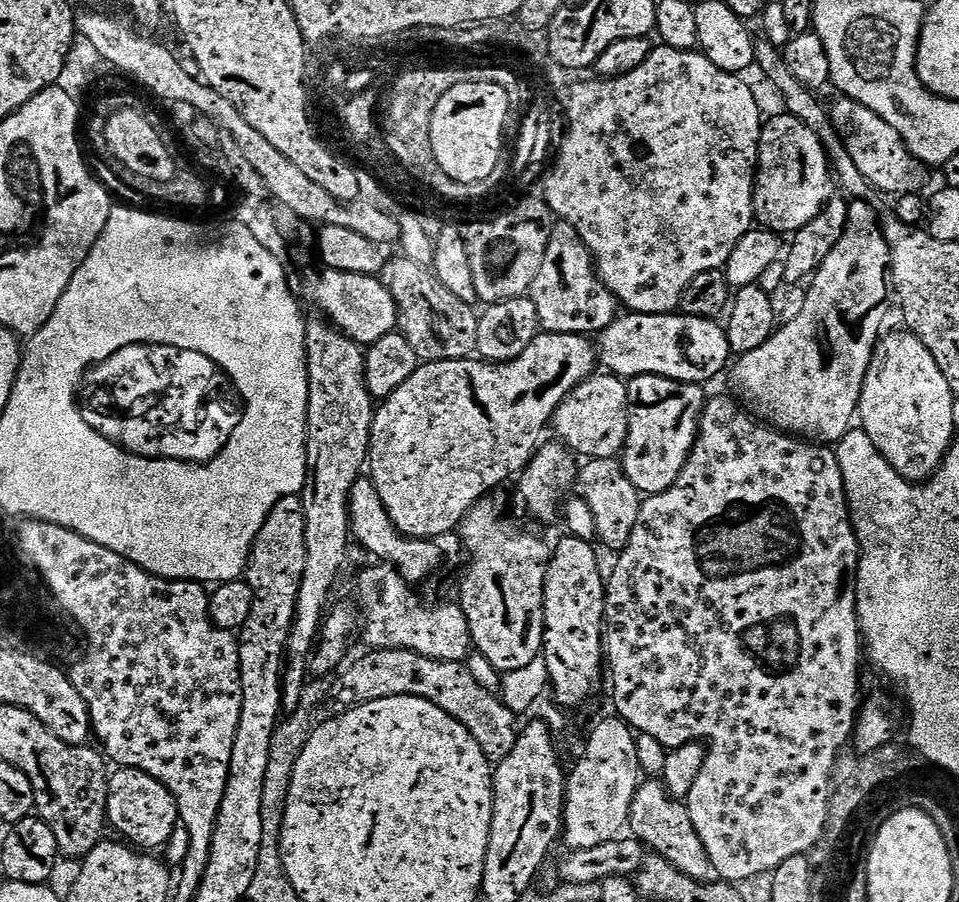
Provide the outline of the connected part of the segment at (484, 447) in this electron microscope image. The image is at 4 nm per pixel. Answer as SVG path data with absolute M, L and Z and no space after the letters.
M541 331L538 336L530 342L526 350L513 360L504 363L491 363L483 358L469 358L466 360L429 360L421 363L398 390L394 390L375 409L372 417L372 442L368 445L367 471L378 490L379 497L382 498L383 505L390 514L390 518L396 523L397 528L405 536L413 541L431 540L441 538L447 532L454 533L461 527L465 516L480 500L487 497L499 484L504 484L508 479L519 477L520 473L528 467L532 456L536 453L538 445L541 443L540 435L544 432L544 427L553 423L558 406L567 396L577 388L580 383L593 375L598 368L598 352L587 335L578 332L546 332Z

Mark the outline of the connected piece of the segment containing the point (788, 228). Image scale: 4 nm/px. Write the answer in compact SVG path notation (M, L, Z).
M783 114L767 119L760 129L759 158L757 160L755 194L752 197L752 212L757 223L777 234L795 234L802 226L814 222L818 214L824 211L829 200L833 199L834 167L828 151L819 138L819 134L810 130L798 118Z

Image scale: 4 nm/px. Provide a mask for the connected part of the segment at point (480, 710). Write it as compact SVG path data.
M405 648L368 650L361 660L354 660L339 673L340 681L330 688L330 700L341 704L341 709L347 710L358 704L391 696L417 696L434 702L450 713L458 723L466 726L480 749L488 755L489 761L498 762L506 758L510 750L514 750L522 729L519 723L516 725L517 713L497 693L486 690L486 686L482 686L474 678L467 663L459 660L435 660Z

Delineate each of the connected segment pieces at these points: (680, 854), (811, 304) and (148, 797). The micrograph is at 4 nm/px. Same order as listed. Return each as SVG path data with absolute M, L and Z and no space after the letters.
M641 779L634 794L634 802L630 806L628 824L631 835L654 850L655 855L666 858L680 872L690 874L695 880L712 882L717 879L716 870L704 849L702 838L698 836L698 830L694 830L694 822L690 822L687 803L683 799L674 798L668 792L663 779Z
M859 198L853 199L851 203L849 203L846 230L842 234L842 238L838 238L838 246L834 246L834 250L830 250L826 262L822 262L822 266L816 269L814 275L811 277L810 283L807 285L806 304L803 307L802 314L789 324L781 323L776 331L772 333L772 337L766 342L762 342L762 346L758 346L758 350L750 350L744 356L739 357L730 368L730 373L732 372L733 388L731 391L735 393L761 421L767 422L771 427L785 434L791 434L796 438L803 438L808 442L823 442L825 445L832 446L843 440L844 435L853 427L852 419L854 421L857 419L858 409L860 407L863 379L866 378L867 368L870 366L871 358L875 354L877 341L880 340L882 336L882 329L880 330L880 327L884 324L884 312L880 307L883 306L884 299L890 296L892 251L884 237L881 217L878 215L878 212L876 216L876 212L872 207L873 205L869 203L869 201Z
M120 766L108 777L108 824L116 827L125 836L121 837L137 849L163 849L180 824L180 811L162 782L137 768Z

